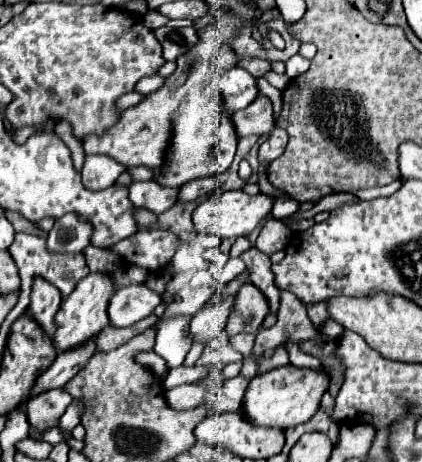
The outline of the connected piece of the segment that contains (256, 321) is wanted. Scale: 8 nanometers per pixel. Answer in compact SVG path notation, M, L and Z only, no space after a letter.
M246 283L238 291L238 299L228 319L226 333L230 337L238 333L256 333L266 315L268 315L268 303L264 295L254 285Z

